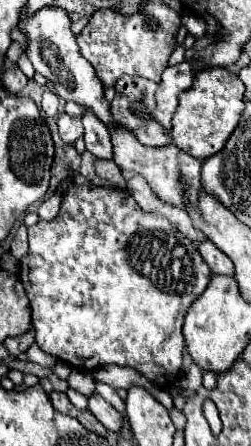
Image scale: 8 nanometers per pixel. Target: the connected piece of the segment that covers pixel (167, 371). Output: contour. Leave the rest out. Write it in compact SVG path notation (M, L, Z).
M77 184L69 186L69 190L63 196L59 214L53 220L39 220L35 226L27 228L27 232L29 232L29 252L19 260L19 280L23 282L27 290L27 298L33 308L33 326L35 326L37 346L43 352L63 362L67 362L65 352L69 352L69 366L75 366L79 370L95 370L97 366L105 366L105 364L129 366L129 368L135 368L139 374L143 374L147 380L157 382L157 386L171 388L171 384L175 384L175 380L179 378L181 366L183 366L185 340L183 340L181 328L183 328L185 312L193 304L193 300L199 294L203 294L211 278L211 270L201 258L201 254L197 252L197 248L193 246L193 242L181 232L177 232L165 216L143 212L127 190L115 188L115 186L77 186Z

